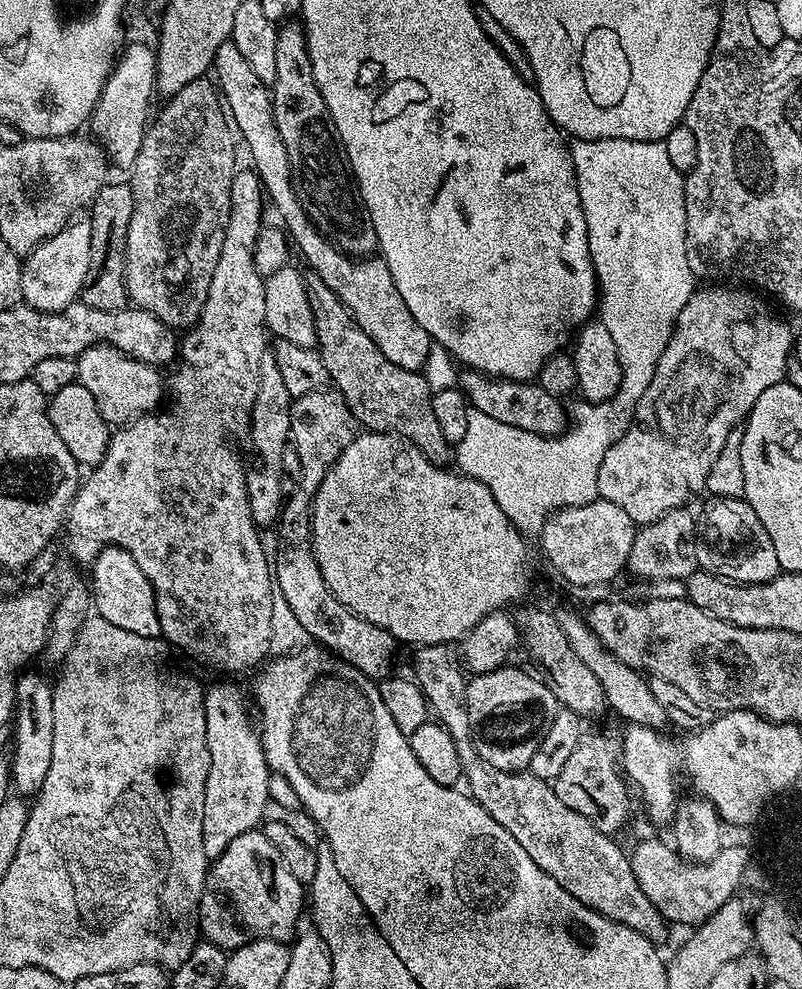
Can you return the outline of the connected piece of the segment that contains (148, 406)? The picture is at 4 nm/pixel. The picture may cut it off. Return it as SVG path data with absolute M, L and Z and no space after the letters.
M95 344L88 348L76 360L76 379L79 384L86 386L94 397L98 406L98 414L110 426L123 426L136 419L137 416L147 416L161 407L160 399L166 396L166 384L160 381L160 376L153 365L136 360L132 356L125 356L124 353L112 348L109 344Z

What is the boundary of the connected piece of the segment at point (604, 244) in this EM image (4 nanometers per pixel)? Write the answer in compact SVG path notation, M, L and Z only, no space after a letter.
M606 138L605 140L581 140L573 139L570 144L572 150L572 161L574 162L574 174L578 182L578 198L582 202L582 214L586 222L588 231L588 241L590 242L590 258L596 271L596 282L598 285L598 319L610 330L610 338L614 338L614 346L618 350L618 360L622 366L622 386L618 394L614 394L612 400L605 400L603 404L590 404L579 402L580 404L571 405L570 408L570 430L565 430L561 436L535 436L526 430L518 430L514 426L506 426L498 422L498 418L490 418L490 414L482 414L482 410L469 407L466 414L466 434L462 442L454 446L454 464L463 475L474 478L490 490L494 496L494 502L506 514L506 518L515 528L519 528L521 533L528 538L539 537L544 529L544 524L549 516L562 508L570 506L582 506L583 504L592 504L598 499L600 491L598 490L598 466L602 466L602 458L606 458L606 450L610 441L617 435L616 423L627 417L635 409L636 404L646 394L646 386L654 378L654 370L658 366L658 358L662 358L662 350L672 337L672 331L676 325L678 314L682 314L682 306L690 302L692 293L697 291L698 277L690 270L690 262L686 262L686 198L684 197L685 177L670 162L670 154L666 154L666 146L658 140L650 142L638 142L637 140L623 140L622 138Z

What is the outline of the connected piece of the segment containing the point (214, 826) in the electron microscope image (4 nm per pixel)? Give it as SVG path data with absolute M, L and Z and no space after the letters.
M216 684L211 689L210 687L204 694L204 709L206 710L206 746L210 754L210 770L206 778L206 802L204 803L204 817L202 818L202 846L204 853L208 855L209 861L217 860L226 850L226 846L230 842L234 842L234 838L238 838L238 834L246 834L253 831L261 823L262 808L268 801L268 777L270 769L266 758L264 757L264 748L260 744L259 731L254 727L254 720L248 717L248 708L244 705L244 696L232 684Z

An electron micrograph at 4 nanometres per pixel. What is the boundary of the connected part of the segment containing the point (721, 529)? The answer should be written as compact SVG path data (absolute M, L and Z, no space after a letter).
M711 497L702 516L702 543L699 545L699 567L714 572L733 584L761 584L781 575L774 542L766 534L766 526L754 514L747 500Z

